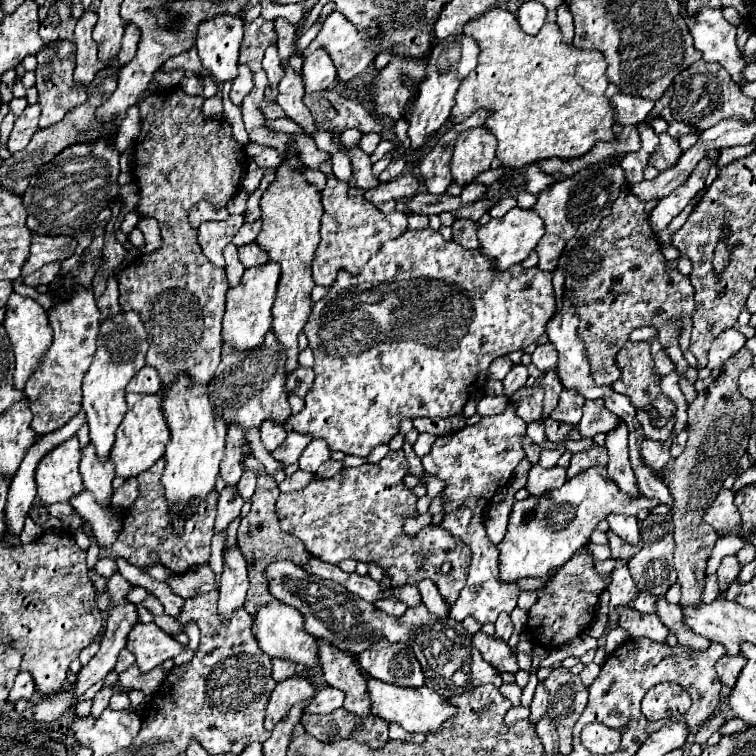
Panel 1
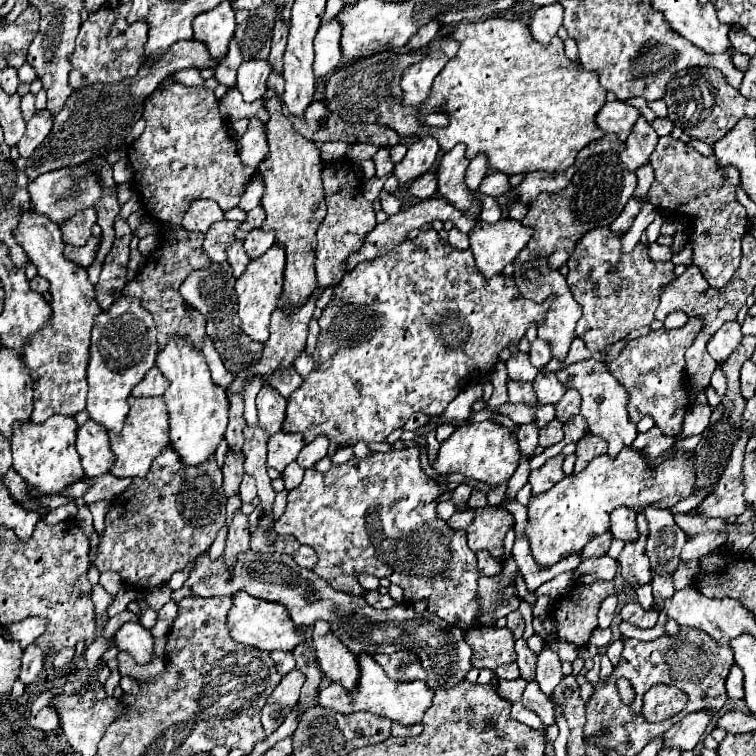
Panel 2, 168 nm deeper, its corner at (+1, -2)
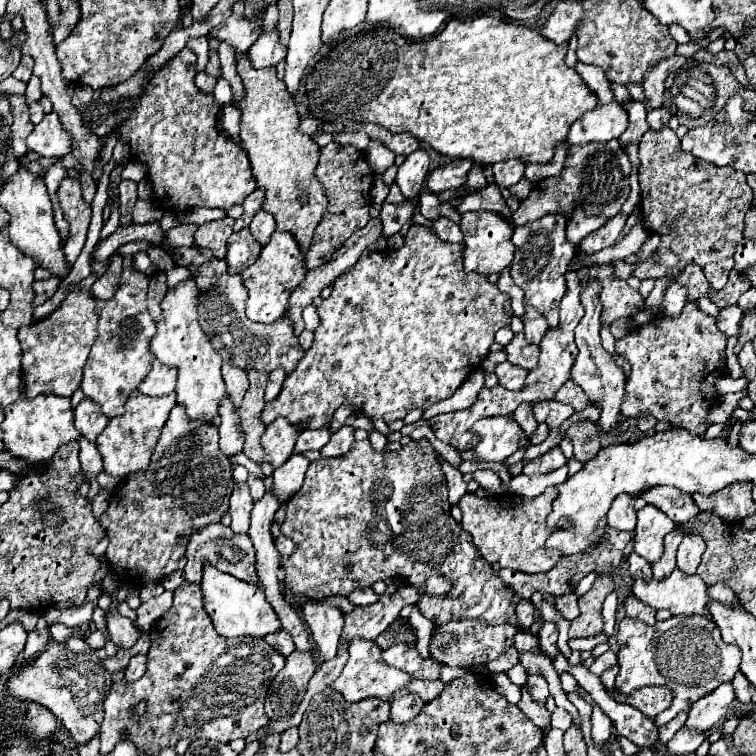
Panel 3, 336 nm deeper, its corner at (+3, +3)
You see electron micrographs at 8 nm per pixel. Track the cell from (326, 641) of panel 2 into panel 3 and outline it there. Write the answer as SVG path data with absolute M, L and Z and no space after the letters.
M313 603L305 605L303 619L317 643L321 659L333 659L337 655L339 637L343 631L343 613L337 607Z

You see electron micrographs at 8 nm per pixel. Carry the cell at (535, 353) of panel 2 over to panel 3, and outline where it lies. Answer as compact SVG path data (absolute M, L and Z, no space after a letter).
M525 305L525 309L527 309L527 313L525 313L525 317L523 317L523 323L525 323L525 337L527 337L527 341L531 343L531 345L539 345L541 343L541 339L543 339L543 335L547 333L547 321L545 321L545 317L541 317L533 307L529 307L529 305Z

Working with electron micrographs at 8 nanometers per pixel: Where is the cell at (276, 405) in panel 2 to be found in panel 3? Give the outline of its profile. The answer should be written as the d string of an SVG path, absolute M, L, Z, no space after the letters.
M275 369L273 373L269 373L269 383L267 383L267 389L265 389L265 403L271 403L271 401L275 401L279 397L283 379L285 379L283 369Z

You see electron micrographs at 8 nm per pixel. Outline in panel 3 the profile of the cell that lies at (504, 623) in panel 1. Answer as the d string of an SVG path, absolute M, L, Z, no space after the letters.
M519 601L515 607L515 615L517 615L519 625L523 629L529 629L533 623L533 603L531 601Z

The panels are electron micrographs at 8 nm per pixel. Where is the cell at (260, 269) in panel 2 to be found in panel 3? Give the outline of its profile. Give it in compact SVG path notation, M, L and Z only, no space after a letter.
M275 231L271 235L271 241L263 247L259 259L241 273L245 289L249 293L247 309L245 309L247 319L255 323L273 323L279 317L283 317L287 309L287 299L291 291L305 279L305 273L307 273L305 261L299 253L299 247L293 235L285 231Z

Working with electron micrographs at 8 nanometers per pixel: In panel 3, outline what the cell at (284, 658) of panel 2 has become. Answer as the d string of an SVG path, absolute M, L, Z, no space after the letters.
M281 629L281 633L275 633L273 637L265 637L265 641L267 641L275 651L279 651L283 657L289 657L289 655L295 651L293 639L289 637L289 633L285 633L285 629Z

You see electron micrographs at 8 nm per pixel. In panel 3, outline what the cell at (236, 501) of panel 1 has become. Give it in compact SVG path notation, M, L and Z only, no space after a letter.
M225 399L225 405L221 405L221 425L219 425L219 447L227 459L235 457L237 453L243 453L243 433L241 433L241 423L239 415L229 405L229 399Z

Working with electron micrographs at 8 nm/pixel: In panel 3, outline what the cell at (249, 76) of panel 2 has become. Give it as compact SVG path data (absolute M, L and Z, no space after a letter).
M277 31L261 35L261 37L255 41L255 45L247 51L247 59L251 61L251 65L253 65L255 69L273 67L273 65L277 65L283 57L285 57L285 49L281 49L281 45L277 45Z

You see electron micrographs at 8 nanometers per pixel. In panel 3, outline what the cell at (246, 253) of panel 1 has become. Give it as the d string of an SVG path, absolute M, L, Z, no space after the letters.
M257 211L257 213L255 213L255 217L253 217L253 221L251 221L251 225L249 225L249 229L251 229L253 239L255 239L255 241L259 241L259 243L261 243L261 247L263 247L263 245L267 245L267 243L269 243L271 233L275 231L273 215L269 215L269 213L265 213L265 211Z

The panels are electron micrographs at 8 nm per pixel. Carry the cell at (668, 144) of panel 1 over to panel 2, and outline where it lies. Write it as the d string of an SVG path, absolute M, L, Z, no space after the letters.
M671 136L659 138L649 162L655 170L655 182L649 188L647 202L667 220L687 220L691 228L689 240L693 242L693 264L699 266L713 288L723 288L739 268L741 240L747 232L747 212L737 202L739 170L735 166L719 166L713 154L703 156L693 146Z

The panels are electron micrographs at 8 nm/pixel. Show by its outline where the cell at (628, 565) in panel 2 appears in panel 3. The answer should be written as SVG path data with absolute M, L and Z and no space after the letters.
M645 505L637 511L637 529L633 537L633 551L645 561L655 565L663 555L663 537L675 529L675 523L653 505Z

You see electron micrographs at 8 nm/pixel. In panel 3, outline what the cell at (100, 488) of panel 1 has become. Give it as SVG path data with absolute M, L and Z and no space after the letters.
M83 399L75 409L75 427L89 443L97 441L97 435L107 427L107 421L101 407L89 399Z

